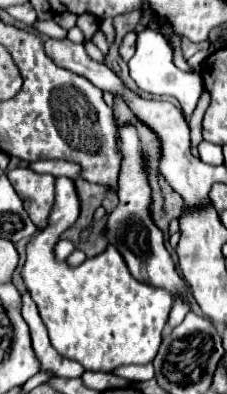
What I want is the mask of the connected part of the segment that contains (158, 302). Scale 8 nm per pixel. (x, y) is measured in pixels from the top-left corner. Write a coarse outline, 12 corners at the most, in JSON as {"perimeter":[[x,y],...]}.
{"perimeter":[[58,176],[22,276],[54,348],[86,370],[148,364],[172,308],[114,246],[72,268]]}

